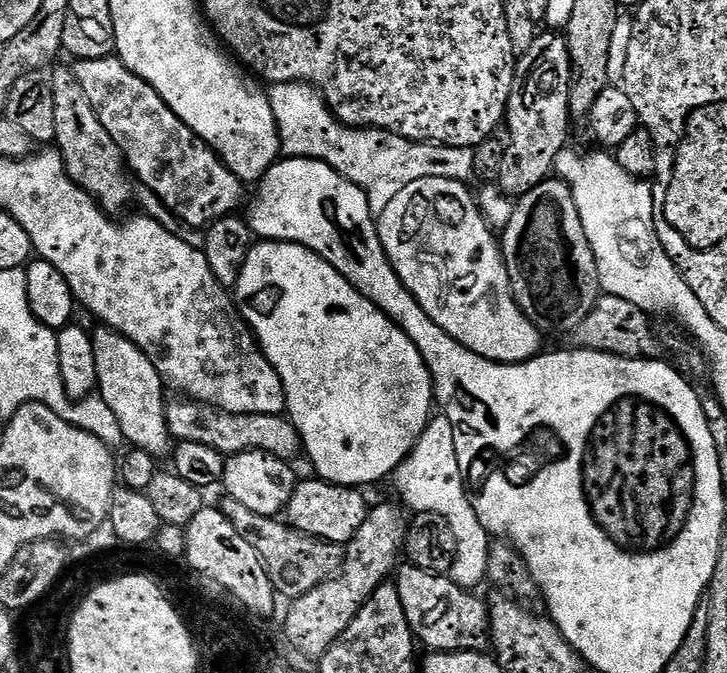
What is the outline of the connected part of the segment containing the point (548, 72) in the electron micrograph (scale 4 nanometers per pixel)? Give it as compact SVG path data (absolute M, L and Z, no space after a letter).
M556 30L541 31L534 38L530 50L519 53L516 61L516 77L512 83L512 93L508 99L506 128L512 133L506 136L505 154L502 158L498 188L509 198L519 198L527 194L531 188L538 186L543 180L553 175L558 154L563 152L568 140L568 124L570 125L570 78L572 63L568 49L568 37Z

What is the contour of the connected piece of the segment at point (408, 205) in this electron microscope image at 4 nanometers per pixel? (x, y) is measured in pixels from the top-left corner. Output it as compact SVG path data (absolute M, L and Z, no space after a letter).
M419 180L418 182L410 182L406 188L400 191L391 204L386 206L386 210L379 213L378 231L380 240L384 243L384 252L392 261L392 268L400 275L400 281L404 284L411 296L418 302L418 306L424 308L425 314L432 317L435 324L440 324L442 330L446 330L450 334L450 338L454 338L462 346L466 346L466 350L474 350L474 354L485 356L487 360L496 360L500 364L523 364L525 360L537 355L536 339L538 333L536 327L528 322L528 319L521 313L518 302L512 299L512 283L510 278L504 271L504 254L498 250L496 240L490 233L490 225L487 220L482 218L479 203L474 202L474 196L468 193L469 185L465 181L458 180Z

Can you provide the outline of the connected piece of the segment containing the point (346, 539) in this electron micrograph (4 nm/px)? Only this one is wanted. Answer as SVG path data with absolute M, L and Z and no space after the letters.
M311 478L297 483L286 509L287 523L308 536L328 540L332 544L348 545L358 534L362 522L366 522L370 501L356 486L330 484L327 480Z

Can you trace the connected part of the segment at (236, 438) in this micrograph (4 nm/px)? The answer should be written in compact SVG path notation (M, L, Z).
M172 399L166 404L166 422L173 441L199 442L202 446L210 446L210 450L218 450L225 458L243 452L265 452L292 462L296 455L301 455L300 435L287 415L234 414L197 400Z

